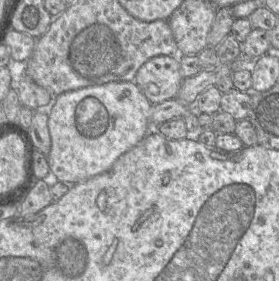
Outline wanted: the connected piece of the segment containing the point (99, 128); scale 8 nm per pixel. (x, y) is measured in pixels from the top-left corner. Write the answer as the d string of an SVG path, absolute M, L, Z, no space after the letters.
M134 81L109 82L56 96L48 116L51 149L47 162L51 177L65 184L75 185L108 171L123 154L139 144L149 133L152 106Z

